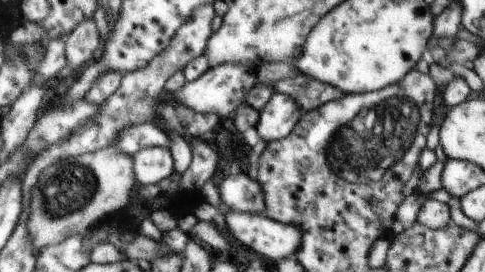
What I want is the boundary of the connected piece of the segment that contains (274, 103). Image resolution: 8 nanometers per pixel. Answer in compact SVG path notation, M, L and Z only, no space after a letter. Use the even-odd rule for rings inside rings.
M274 93L269 104L259 112L255 129L266 143L282 140L300 123L301 115L300 107L290 95Z

